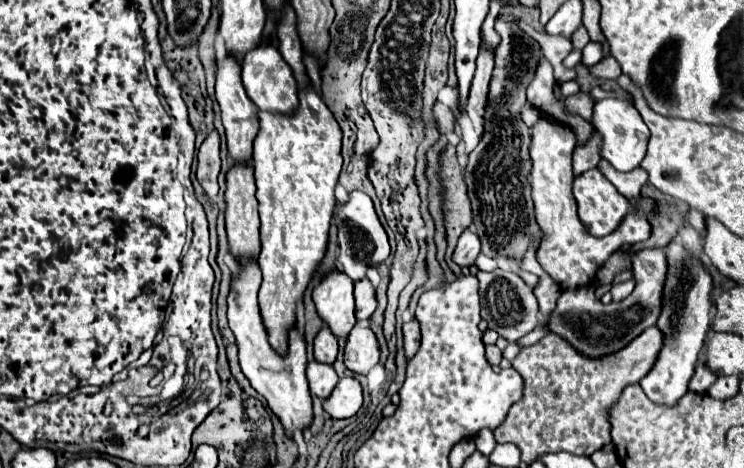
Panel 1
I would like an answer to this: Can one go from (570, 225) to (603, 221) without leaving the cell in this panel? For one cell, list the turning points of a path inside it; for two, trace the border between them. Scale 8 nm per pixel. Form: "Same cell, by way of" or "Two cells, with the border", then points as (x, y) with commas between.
Two cells, with the border (574, 197), (582, 225), (589, 231), (589, 234), (597, 238), (602, 238), (614, 232), (623, 223), (623, 220), (630, 215)

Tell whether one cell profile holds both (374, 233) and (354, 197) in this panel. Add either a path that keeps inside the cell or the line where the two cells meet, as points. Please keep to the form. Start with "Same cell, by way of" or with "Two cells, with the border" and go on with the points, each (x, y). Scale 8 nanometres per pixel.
Same cell, by way of (372, 227)

